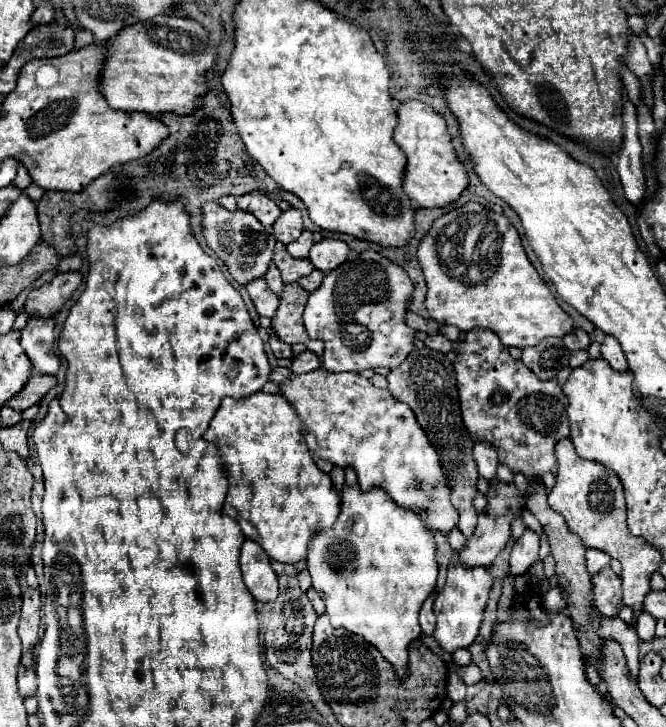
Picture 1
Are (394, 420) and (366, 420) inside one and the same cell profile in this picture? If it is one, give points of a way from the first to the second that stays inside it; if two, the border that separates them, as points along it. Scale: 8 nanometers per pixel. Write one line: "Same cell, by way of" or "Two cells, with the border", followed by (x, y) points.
Same cell, by way of (380, 423)

